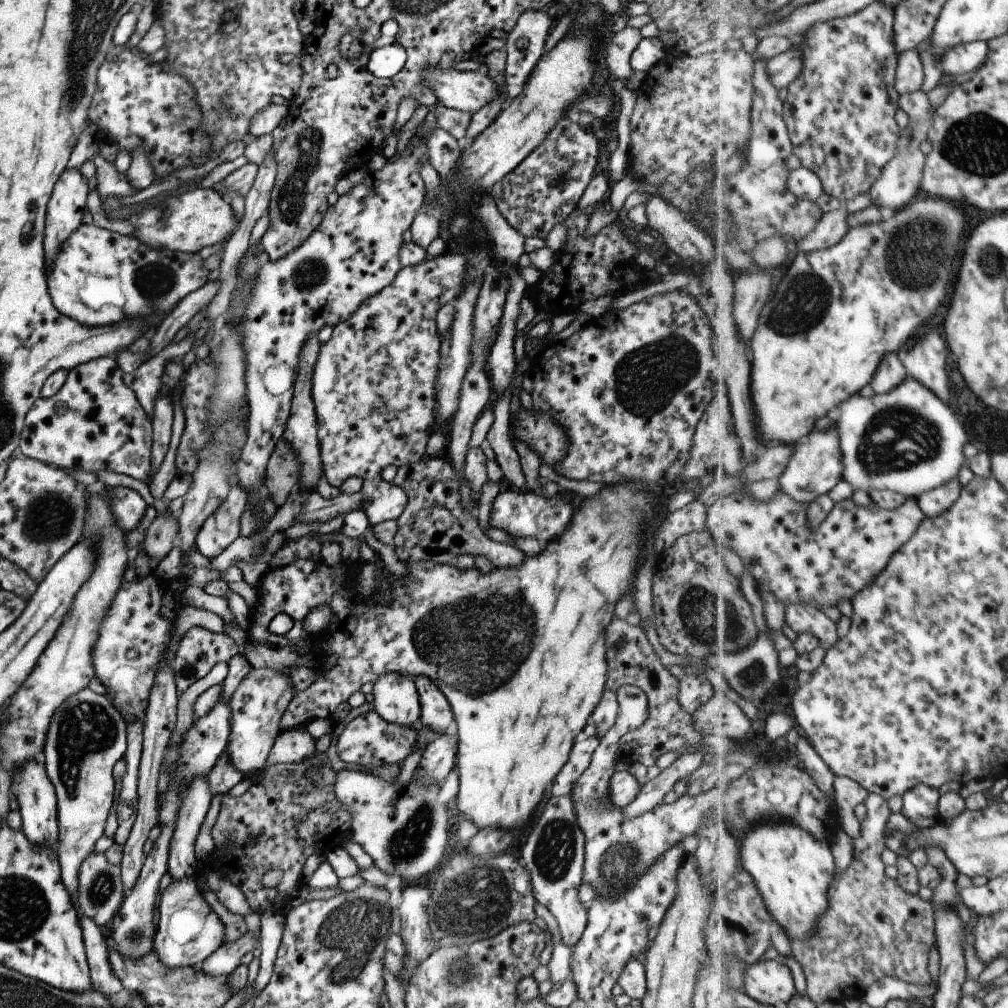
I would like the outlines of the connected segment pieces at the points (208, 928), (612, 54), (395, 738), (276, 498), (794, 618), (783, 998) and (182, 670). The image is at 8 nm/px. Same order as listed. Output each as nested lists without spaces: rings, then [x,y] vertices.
[[[193,877],[183,882],[170,882],[160,894],[157,907],[157,927],[153,937],[153,948],[159,962],[167,968],[199,966],[215,950],[223,946],[223,924],[217,914],[203,900],[195,886]]]
[[[625,26],[613,35],[607,46],[607,54],[605,54],[607,72],[624,84],[631,80],[633,70],[629,66],[630,54],[641,38],[639,28]]]
[[[374,710],[358,715],[349,721],[339,734],[336,743],[336,753],[345,764],[358,767],[379,767],[382,764],[400,765],[417,740],[417,729],[385,722]]]
[[[279,438],[276,441],[269,458],[267,458],[266,470],[264,472],[265,486],[268,498],[280,508],[285,498],[296,486],[300,477],[300,466],[297,462],[295,452],[291,446]]]
[[[795,604],[786,606],[787,625],[795,632],[801,634],[813,634],[821,641],[821,645],[831,650],[835,644],[839,644],[837,636],[837,623],[833,622],[825,612],[807,606],[807,604]]]
[[[761,960],[747,968],[744,991],[761,1003],[786,1007],[796,994],[791,970],[779,960]]]
[[[201,627],[189,628],[180,638],[172,659],[175,692],[180,695],[195,680],[203,678],[215,662],[227,662],[237,653],[235,643],[229,636]]]

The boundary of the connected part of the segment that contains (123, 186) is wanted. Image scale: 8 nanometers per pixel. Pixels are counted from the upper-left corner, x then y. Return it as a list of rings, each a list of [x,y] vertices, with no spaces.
[[[99,151],[94,152],[92,162],[95,166],[95,190],[101,203],[113,196],[131,196],[138,191],[127,185],[124,174],[115,170],[115,166],[111,162],[103,160]]]

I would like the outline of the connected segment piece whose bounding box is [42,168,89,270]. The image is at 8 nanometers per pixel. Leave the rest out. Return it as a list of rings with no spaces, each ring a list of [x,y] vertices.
[[[71,168],[71,170],[63,169],[63,172],[59,174],[59,178],[55,181],[53,190],[46,204],[44,220],[42,243],[44,267],[46,270],[49,270],[51,260],[55,258],[55,254],[57,254],[57,250],[59,250],[59,245],[63,244],[63,242],[75,232],[75,228],[79,228],[81,216],[83,216],[87,210],[85,207],[85,199],[87,198],[88,192],[87,181],[75,168]]]

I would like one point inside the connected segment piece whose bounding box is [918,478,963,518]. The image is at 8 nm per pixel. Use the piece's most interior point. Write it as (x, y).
(938, 501)

